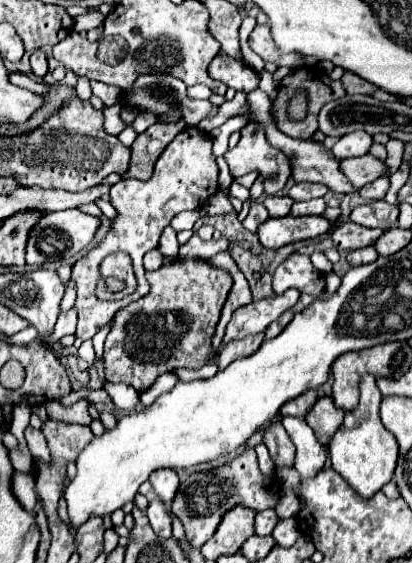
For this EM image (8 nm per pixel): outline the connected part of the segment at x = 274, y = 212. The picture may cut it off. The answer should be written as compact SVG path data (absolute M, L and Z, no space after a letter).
M277 194L277 196L267 196L263 204L265 204L265 208L269 210L269 216L271 216L271 218L281 218L281 216L289 214L293 200L291 200L289 196L279 196L279 194Z

